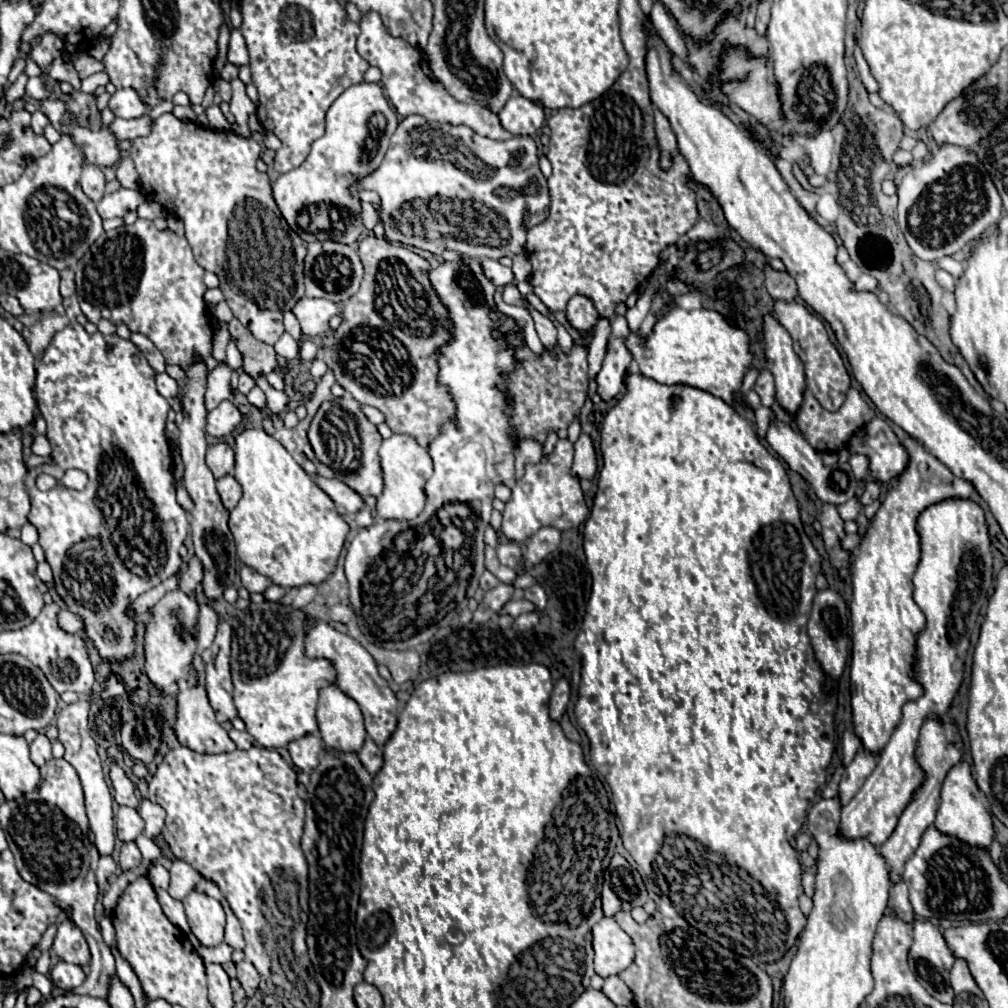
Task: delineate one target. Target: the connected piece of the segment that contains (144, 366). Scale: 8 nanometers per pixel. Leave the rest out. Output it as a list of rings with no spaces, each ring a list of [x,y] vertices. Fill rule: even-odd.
[[[70,322],[64,330],[56,332],[56,336],[52,338],[50,346],[46,348],[42,360],[36,362],[34,394],[36,394],[38,408],[40,408],[40,412],[42,412],[46,424],[48,424],[46,436],[48,436],[48,440],[52,444],[52,454],[50,454],[52,462],[50,464],[42,464],[34,472],[26,474],[24,484],[26,484],[30,500],[32,500],[32,510],[28,514],[28,520],[30,520],[30,524],[36,526],[36,530],[40,534],[40,546],[46,552],[46,562],[52,566],[54,588],[56,588],[58,596],[64,600],[64,604],[68,606],[70,612],[74,612],[76,616],[82,618],[84,632],[92,640],[92,644],[98,650],[100,658],[106,660],[108,664],[120,664],[120,662],[124,662],[124,660],[134,656],[136,620],[134,620],[134,614],[130,614],[130,604],[140,594],[144,594],[146,590],[150,590],[150,588],[158,586],[160,582],[164,582],[166,578],[178,574],[178,570],[182,566],[182,558],[178,554],[178,548],[184,544],[184,540],[188,536],[188,518],[186,518],[186,510],[176,502],[176,488],[174,488],[174,476],[172,476],[172,454],[170,454],[170,444],[168,444],[166,434],[164,434],[166,414],[170,410],[170,404],[168,404],[168,400],[164,396],[158,394],[156,382],[154,382],[154,372],[152,372],[150,364],[144,360],[144,354],[130,340],[124,340],[118,334],[110,334],[110,336],[104,336],[100,332],[88,334],[78,322]],[[108,342],[114,344],[112,352],[106,350]],[[68,468],[80,468],[80,470],[84,470],[88,474],[88,484],[86,484],[86,488],[82,492],[74,492],[74,490],[70,490],[66,486],[56,486],[56,488],[48,490],[48,492],[40,492],[36,488],[34,480],[36,480],[38,474],[50,474],[50,476],[60,478]]]

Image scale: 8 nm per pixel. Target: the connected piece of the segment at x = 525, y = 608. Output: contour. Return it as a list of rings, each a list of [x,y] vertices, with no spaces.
[[[508,600],[508,604],[502,608],[502,614],[508,614],[512,618],[524,614],[524,612],[534,612],[534,604],[528,600]]]

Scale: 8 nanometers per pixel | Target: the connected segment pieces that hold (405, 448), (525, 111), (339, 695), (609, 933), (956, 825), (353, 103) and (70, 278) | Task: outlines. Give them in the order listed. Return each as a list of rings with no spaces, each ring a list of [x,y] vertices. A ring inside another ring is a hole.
[[[392,434],[392,438],[382,442],[380,462],[384,470],[384,492],[376,502],[376,512],[384,520],[414,520],[426,504],[424,484],[432,476],[432,458],[426,448],[422,448],[412,436]]]
[[[512,96],[498,112],[498,118],[502,128],[516,136],[534,136],[544,126],[542,106],[524,96]]]
[[[336,684],[320,690],[318,734],[332,752],[358,752],[366,738],[360,706],[348,698]]]
[[[602,918],[592,926],[592,946],[594,968],[602,978],[620,974],[634,960],[632,938],[618,926],[614,918]]]
[[[958,762],[956,766],[950,768],[944,784],[942,784],[942,796],[940,796],[940,808],[936,812],[936,822],[934,826],[950,836],[960,838],[966,844],[974,846],[990,846],[994,840],[994,828],[992,828],[992,816],[988,812],[988,800],[980,792],[976,780],[972,778],[970,762]]]
[[[354,84],[350,88],[346,88],[328,108],[326,114],[326,134],[322,138],[318,138],[312,144],[312,152],[308,154],[308,158],[304,160],[304,164],[300,164],[300,168],[294,168],[286,174],[280,174],[274,182],[272,182],[272,190],[274,190],[274,200],[284,216],[284,220],[288,222],[288,226],[294,232],[310,232],[306,228],[302,228],[296,218],[300,218],[300,210],[304,206],[312,206],[318,202],[328,202],[338,206],[340,212],[344,212],[342,220],[344,220],[344,230],[342,232],[334,232],[334,230],[318,230],[324,234],[330,234],[330,240],[342,238],[342,234],[346,232],[346,226],[350,226],[352,222],[362,222],[360,220],[360,198],[350,194],[350,186],[358,184],[358,180],[362,180],[364,176],[372,174],[384,160],[384,154],[388,150],[388,142],[390,136],[394,134],[398,126],[398,116],[396,112],[390,108],[388,100],[384,98],[384,92],[378,84]],[[372,116],[384,116],[384,118],[372,118]],[[354,216],[358,216],[354,220]]]
[[[62,270],[60,272],[60,292],[64,298],[70,298],[76,288],[74,288],[74,272],[72,270]]]

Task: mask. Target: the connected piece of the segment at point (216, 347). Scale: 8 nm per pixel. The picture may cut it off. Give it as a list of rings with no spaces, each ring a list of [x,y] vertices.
[[[219,322],[215,329],[215,336],[213,337],[213,352],[212,356],[218,362],[227,363],[225,349],[231,336],[228,331],[228,326],[224,322]]]

